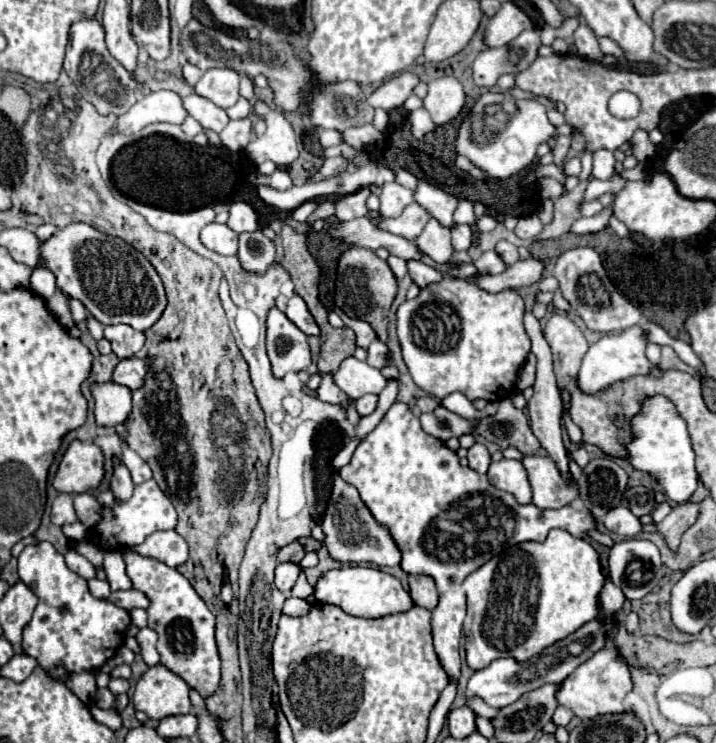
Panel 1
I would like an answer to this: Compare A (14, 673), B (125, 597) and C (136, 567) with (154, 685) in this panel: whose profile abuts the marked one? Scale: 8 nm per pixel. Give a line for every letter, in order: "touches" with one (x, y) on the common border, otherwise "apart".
A: apart
B: apart
C: touches (175, 674)

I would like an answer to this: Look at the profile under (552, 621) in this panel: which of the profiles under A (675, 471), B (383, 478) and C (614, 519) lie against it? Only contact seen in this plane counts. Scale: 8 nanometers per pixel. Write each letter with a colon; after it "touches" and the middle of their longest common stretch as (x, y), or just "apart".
A: apart
B: touches (499, 553)
C: apart

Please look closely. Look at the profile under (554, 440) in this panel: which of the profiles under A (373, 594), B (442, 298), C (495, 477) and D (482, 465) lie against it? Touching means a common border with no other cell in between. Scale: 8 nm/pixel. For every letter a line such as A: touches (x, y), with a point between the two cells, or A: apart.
A: apart
B: touches (526, 332)
C: apart
D: apart

